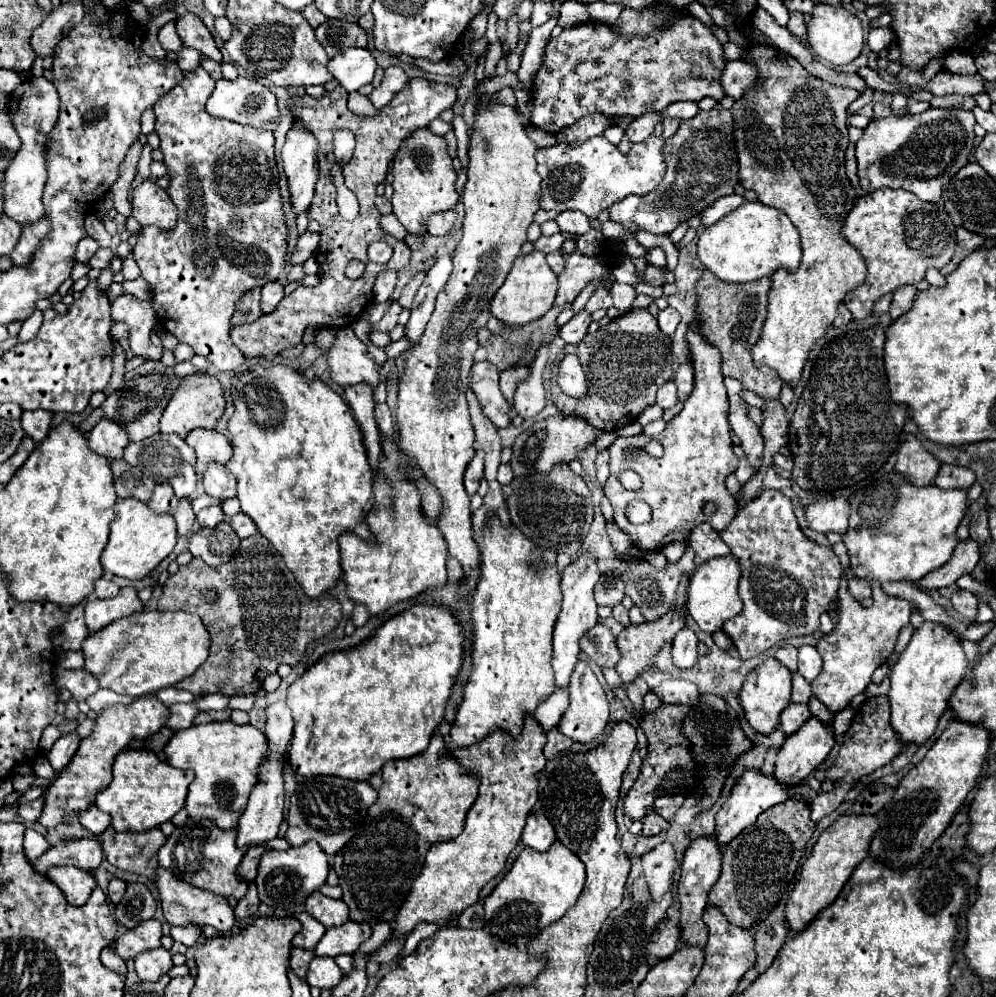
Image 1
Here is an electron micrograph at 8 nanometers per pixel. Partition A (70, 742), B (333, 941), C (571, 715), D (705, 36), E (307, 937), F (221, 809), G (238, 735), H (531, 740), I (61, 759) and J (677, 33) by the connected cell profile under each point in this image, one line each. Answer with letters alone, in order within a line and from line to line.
A I
B
C
D J
E
F G
H

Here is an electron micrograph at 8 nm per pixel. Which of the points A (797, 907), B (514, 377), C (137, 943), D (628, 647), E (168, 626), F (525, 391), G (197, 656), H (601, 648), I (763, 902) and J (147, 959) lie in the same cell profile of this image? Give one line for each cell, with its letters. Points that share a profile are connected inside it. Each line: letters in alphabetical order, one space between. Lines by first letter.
A
B
C
D
E G
F
H
I
J

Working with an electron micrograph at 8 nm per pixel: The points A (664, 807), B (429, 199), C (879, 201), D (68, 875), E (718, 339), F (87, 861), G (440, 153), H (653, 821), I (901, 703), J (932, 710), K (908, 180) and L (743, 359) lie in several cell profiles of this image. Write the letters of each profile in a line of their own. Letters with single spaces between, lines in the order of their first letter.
A
B G
C
D
E L
F
H
I J
K

